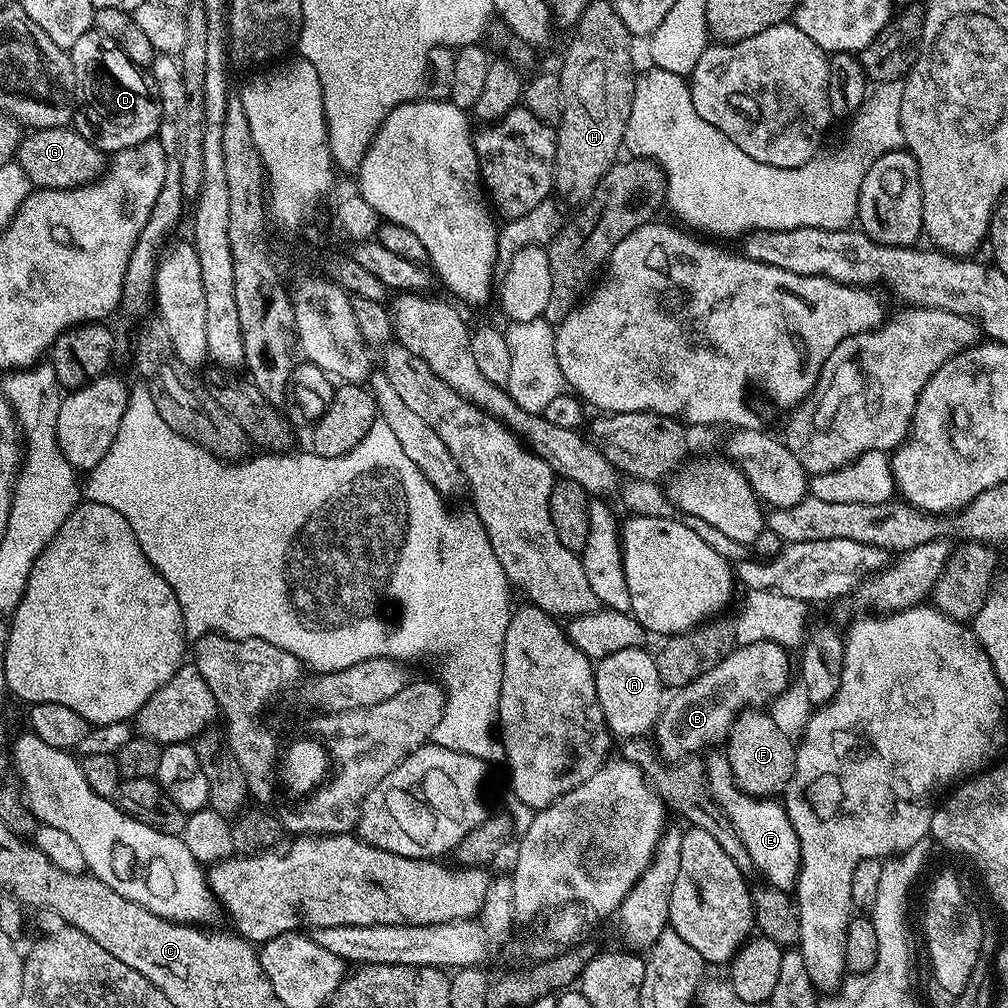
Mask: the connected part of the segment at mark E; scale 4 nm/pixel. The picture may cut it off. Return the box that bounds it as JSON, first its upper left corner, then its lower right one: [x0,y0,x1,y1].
[704,750,800,893]

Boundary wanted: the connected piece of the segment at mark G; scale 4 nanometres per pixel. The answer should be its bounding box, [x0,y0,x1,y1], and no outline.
[15,127,106,189]

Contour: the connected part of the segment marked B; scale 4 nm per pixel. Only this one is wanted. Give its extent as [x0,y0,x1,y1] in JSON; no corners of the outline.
[654,642,794,761]

